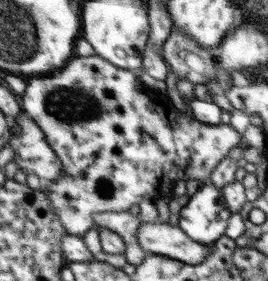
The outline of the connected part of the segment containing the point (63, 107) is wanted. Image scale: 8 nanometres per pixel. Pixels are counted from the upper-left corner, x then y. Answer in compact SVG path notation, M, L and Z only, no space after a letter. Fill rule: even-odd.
M95 54L75 57L67 61L63 69L55 69L47 77L25 83L20 97L22 112L40 127L64 171L43 193L67 234L81 238L94 227L94 213L127 212L143 197L155 200L155 189L168 191L174 189L173 183L189 179L207 183L210 173L218 165L217 161L233 147L229 124L207 125L193 118L187 123L187 115L181 115L177 110L173 111L173 129L171 111L165 111L159 117L155 143L155 99L141 93L141 99L143 97L145 101L139 115L139 83L134 73ZM171 145L175 153L173 163ZM187 149L191 163L187 163Z

